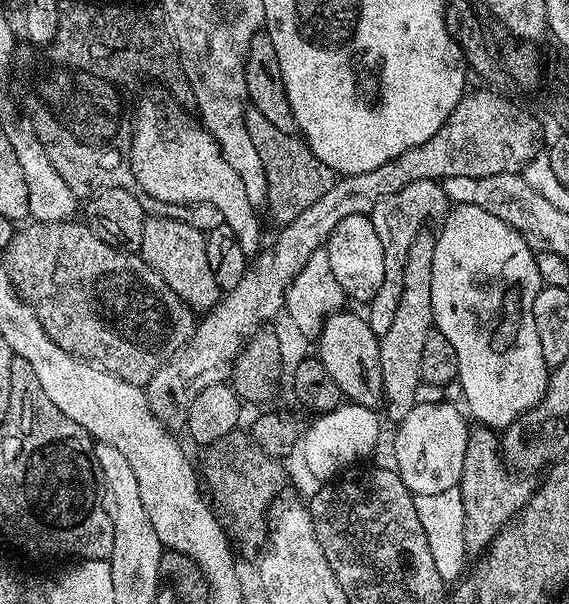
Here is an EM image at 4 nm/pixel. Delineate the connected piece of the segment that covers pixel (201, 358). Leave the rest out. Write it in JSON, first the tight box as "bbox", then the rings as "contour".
{"bbox":[145,88,539,426],"contour":[[[483,88],[487,89],[481,90],[480,93],[464,92],[463,98],[459,100],[457,107],[449,115],[449,119],[445,119],[443,126],[429,139],[425,139],[425,143],[421,143],[417,147],[409,147],[409,151],[401,151],[401,155],[397,155],[397,159],[389,159],[385,163],[381,163],[381,167],[373,167],[373,171],[361,171],[352,177],[340,176],[335,185],[329,187],[329,191],[325,191],[325,195],[321,195],[321,199],[317,199],[317,203],[313,203],[313,207],[301,211],[301,215],[297,215],[297,219],[293,219],[278,230],[279,234],[276,235],[271,249],[264,248],[254,258],[252,265],[241,279],[241,283],[237,283],[237,287],[226,290],[222,294],[219,304],[202,316],[197,325],[197,335],[192,337],[182,349],[175,352],[159,368],[157,375],[153,375],[153,379],[149,379],[149,383],[145,387],[147,402],[153,415],[162,425],[182,426],[186,422],[187,409],[193,403],[193,399],[197,399],[197,395],[201,395],[201,391],[205,391],[205,387],[222,385],[230,378],[231,366],[247,348],[247,342],[251,340],[257,330],[264,328],[266,321],[263,320],[266,317],[275,317],[281,313],[285,305],[286,291],[293,283],[293,279],[299,274],[301,267],[305,267],[305,263],[309,263],[309,255],[313,255],[313,251],[326,246],[333,227],[337,227],[337,223],[341,223],[341,219],[349,219],[349,215],[358,213],[370,215],[373,207],[377,207],[377,203],[381,203],[381,199],[385,199],[385,195],[393,195],[393,191],[401,191],[401,187],[409,187],[409,183],[417,183],[417,179],[442,182],[448,177],[484,177],[502,173],[519,173],[530,163],[531,158],[536,156],[538,150],[535,149],[539,145],[538,131],[533,126],[527,125],[522,111],[509,98],[494,93],[491,90],[494,88]]]}

